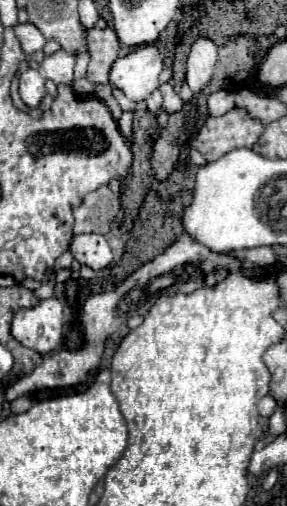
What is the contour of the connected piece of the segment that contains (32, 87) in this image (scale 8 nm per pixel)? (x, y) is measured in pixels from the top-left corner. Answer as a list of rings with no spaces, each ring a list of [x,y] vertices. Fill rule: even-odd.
[[[26,69],[20,75],[20,97],[28,107],[38,107],[42,97],[46,95],[44,79],[36,69]]]

